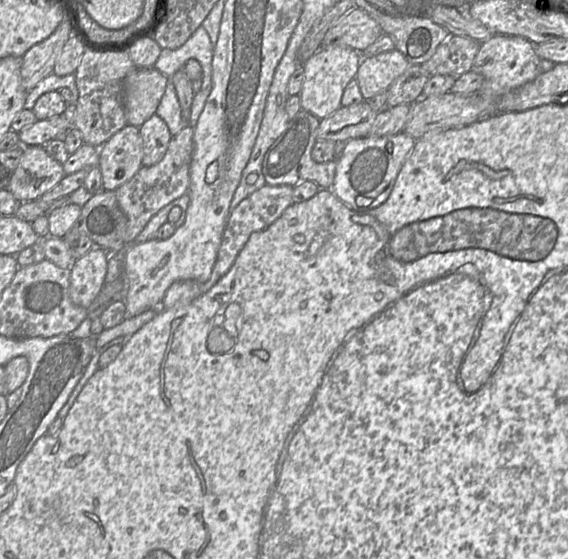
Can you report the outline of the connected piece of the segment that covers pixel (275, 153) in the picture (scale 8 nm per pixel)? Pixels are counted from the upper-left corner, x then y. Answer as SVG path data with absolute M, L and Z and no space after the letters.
M301 109L288 122L286 130L265 154L262 162L262 174L266 185L296 186L304 181L315 182L320 189L332 189L337 163L335 160L317 163L311 157L314 144L317 141L317 129L320 119L304 109Z

